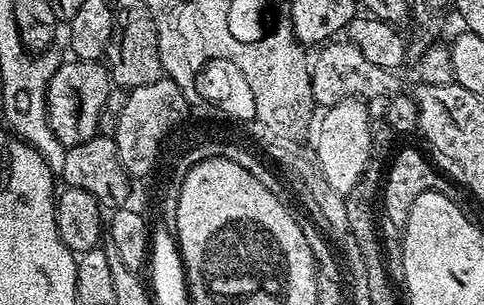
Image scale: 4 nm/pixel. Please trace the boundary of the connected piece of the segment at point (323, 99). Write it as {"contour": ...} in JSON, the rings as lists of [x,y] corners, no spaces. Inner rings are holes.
{"contour":[[[333,40],[322,45],[320,50],[321,55],[317,59],[315,57],[312,59],[309,71],[313,101],[318,107],[335,106],[344,98],[384,99],[386,96],[398,93],[398,75],[394,71],[379,68],[379,64],[371,64],[371,60],[363,56],[363,52],[355,43],[348,40]]]}

